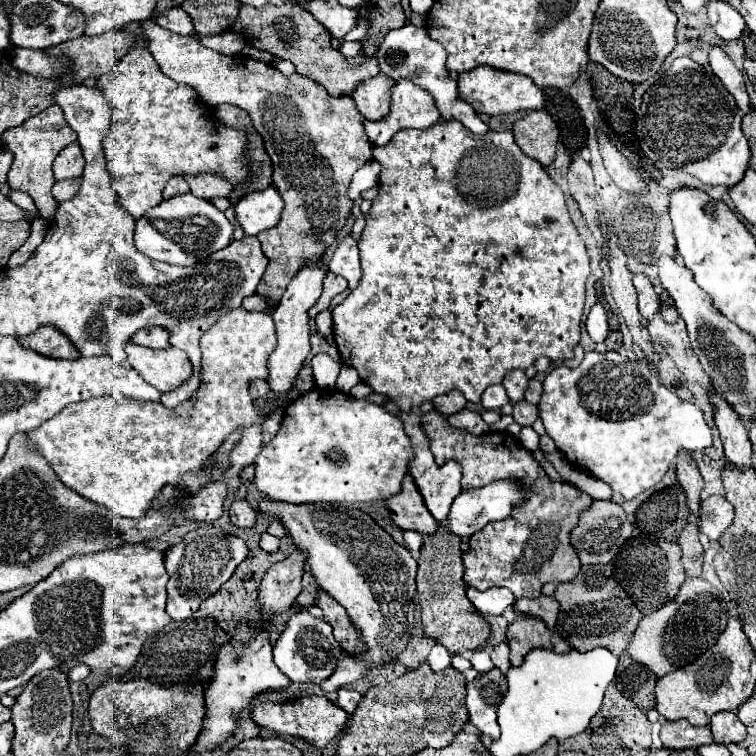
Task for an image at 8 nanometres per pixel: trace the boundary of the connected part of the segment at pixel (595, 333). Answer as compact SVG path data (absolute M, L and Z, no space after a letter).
M596 303L590 309L588 319L586 319L586 331L588 331L588 335L590 335L590 339L594 343L600 343L600 341L606 339L610 329L608 329L608 321L606 321L606 311L604 311L604 307L600 303Z

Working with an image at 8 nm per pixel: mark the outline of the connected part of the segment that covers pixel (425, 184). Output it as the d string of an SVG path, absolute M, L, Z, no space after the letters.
M438 121L434 123L432 127L428 129L402 129L398 131L388 145L382 145L382 147L374 147L374 159L380 163L382 171L380 171L380 181L378 181L378 197L372 201L372 209L370 213L366 215L366 227L362 231L362 237L360 237L360 243L358 243L358 249L360 249L360 261L362 261L362 279L358 283L358 287L354 291L350 291L350 295L338 303L334 309L332 309L332 315L334 315L334 341L336 341L336 347L340 351L340 357L342 357L342 363L348 365L348 367L354 367L360 375L360 379L374 391L374 393L380 393L384 395L388 401L396 403L402 411L408 411L412 407L418 407L422 405L424 401L432 401L436 395L442 395L442 393L448 393L448 389L460 389L464 393L464 397L472 403L480 403L480 397L484 393L484 389L488 385L494 385L494 383L502 383L504 375L512 369L528 369L530 365L534 365L534 361L538 357L550 357L552 361L566 361L566 359L572 359L572 349L574 345L580 341L580 319L582 319L582 309L584 309L584 283L590 275L590 259L586 255L586 247L574 227L574 223L570 221L570 215L568 215L568 209L566 209L566 201L564 201L564 193L560 191L560 187L550 179L550 175L546 173L546 169L532 157L526 157L524 151L516 145L514 141L514 135L510 131L494 131L490 129L488 133L484 135L476 135L476 133L470 133L468 129L464 129L464 125L460 125L460 121Z

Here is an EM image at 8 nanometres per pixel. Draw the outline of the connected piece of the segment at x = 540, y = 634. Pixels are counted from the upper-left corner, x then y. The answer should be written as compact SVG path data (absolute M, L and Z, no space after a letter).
M518 617L508 627L508 647L510 647L510 661L512 665L522 665L524 657L532 649L554 649L556 653L568 653L572 647L560 639L554 633L548 633L546 625L542 621L536 621L534 617Z

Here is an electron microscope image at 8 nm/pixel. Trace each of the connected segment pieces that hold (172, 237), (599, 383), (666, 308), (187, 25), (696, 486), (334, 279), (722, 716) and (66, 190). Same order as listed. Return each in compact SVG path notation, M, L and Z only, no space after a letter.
M188 193L188 195L176 195L148 209L144 217L136 221L134 245L140 253L144 253L154 261L178 267L190 267L200 259L206 259L208 255L224 249L232 241L232 233L234 225L226 219L222 211L218 211L210 201Z
M588 351L578 367L570 369L560 365L550 371L542 387L542 399L538 403L540 419L544 421L546 433L554 439L560 453L572 465L608 483L612 491L620 493L626 501L654 487L666 475L678 451L700 451L712 445L712 433L702 411L694 403L686 403L668 391L648 363L630 361L616 351Z
M663 287L657 288L660 295L660 312L666 322L673 323L679 318L673 301L668 295L667 291L663 289Z
M172 7L166 13L162 13L160 17L154 19L158 25L178 33L178 35L192 35L194 33L194 25L192 19L180 9L180 7Z
M680 453L680 457L676 459L676 475L678 475L678 483L682 485L686 493L686 505L690 513L698 517L700 515L700 493L702 493L704 481L690 453Z
M328 273L328 277L324 279L324 291L322 291L320 299L314 303L314 307L308 311L308 315L314 319L320 311L324 311L326 307L330 307L330 301L332 301L336 295L340 295L340 293L346 291L346 289L348 289L348 283L346 283L344 277L338 277L338 275L334 275L334 273Z
M732 711L716 713L716 717L712 717L710 729L712 729L714 741L720 745L740 743L746 737L746 727L738 721L736 713L732 713Z
M74 177L74 179L68 179L68 181L58 181L52 187L52 195L58 203L68 201L78 193L78 187L80 187L80 177Z

